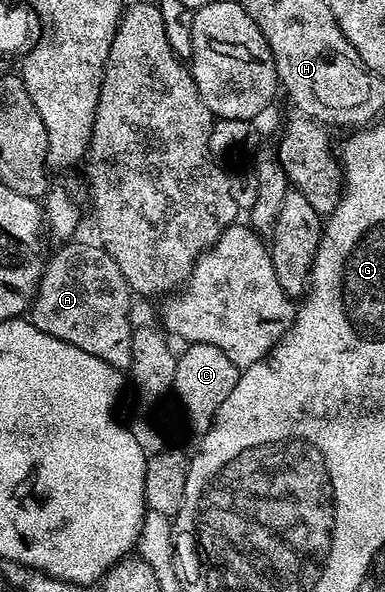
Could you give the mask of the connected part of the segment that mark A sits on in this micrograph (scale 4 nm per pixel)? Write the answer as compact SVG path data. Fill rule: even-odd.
M78 240L63 244L66 246L56 250L54 258L45 262L38 293L28 310L29 320L33 321L36 327L40 327L44 335L64 339L64 343L72 343L72 347L80 347L80 351L88 351L88 355L104 359L104 363L116 370L129 370L132 363L132 335L135 330L135 326L130 325L130 284L118 271L116 259L112 259L112 255L108 255L108 251L102 248L101 244L89 245L86 241Z

